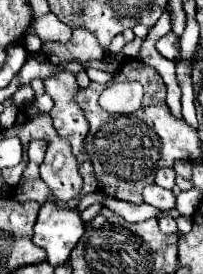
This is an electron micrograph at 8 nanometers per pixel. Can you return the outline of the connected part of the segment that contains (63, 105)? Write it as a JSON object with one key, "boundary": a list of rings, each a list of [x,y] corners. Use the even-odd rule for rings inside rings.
{"boundary":[[[62,71],[62,73],[58,73],[58,75],[50,77],[50,79],[46,79],[46,81],[44,81],[44,87],[46,87],[46,93],[48,93],[48,95],[52,97],[52,101],[54,101],[54,107],[52,107],[52,111],[50,111],[50,117],[52,117],[52,121],[54,121],[54,129],[58,131],[60,137],[64,137],[64,139],[68,139],[68,141],[72,143],[72,151],[74,151],[74,155],[76,155],[76,159],[78,159],[78,163],[80,163],[80,173],[82,173],[82,177],[84,177],[82,195],[96,193],[96,191],[98,191],[98,181],[96,181],[96,175],[94,175],[94,167],[92,167],[92,161],[88,159],[88,155],[84,153],[84,139],[86,139],[86,135],[88,135],[88,121],[86,121],[82,109],[80,109],[78,103],[76,103],[76,93],[78,93],[78,89],[80,89],[78,83],[76,83],[76,77],[74,77],[72,73],[68,73],[68,71]]]}

